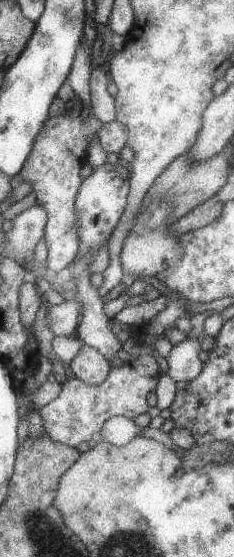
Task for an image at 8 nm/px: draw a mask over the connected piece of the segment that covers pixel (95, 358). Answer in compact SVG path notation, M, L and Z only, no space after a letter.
M81 345L77 356L69 364L73 376L88 385L95 386L105 380L109 372L107 360L97 352L96 348L87 345Z

